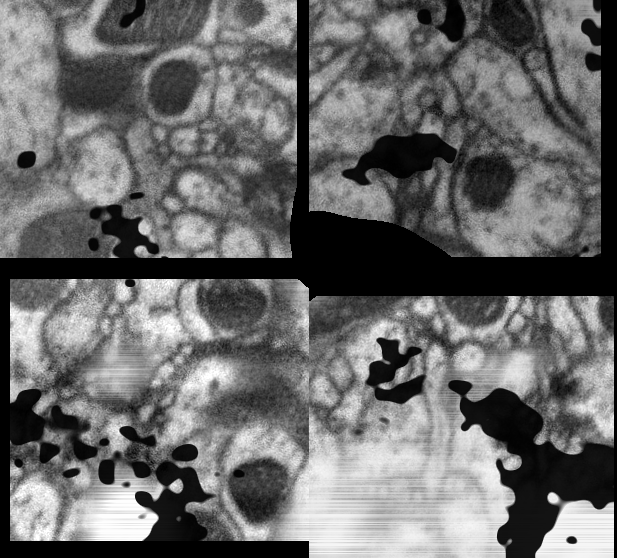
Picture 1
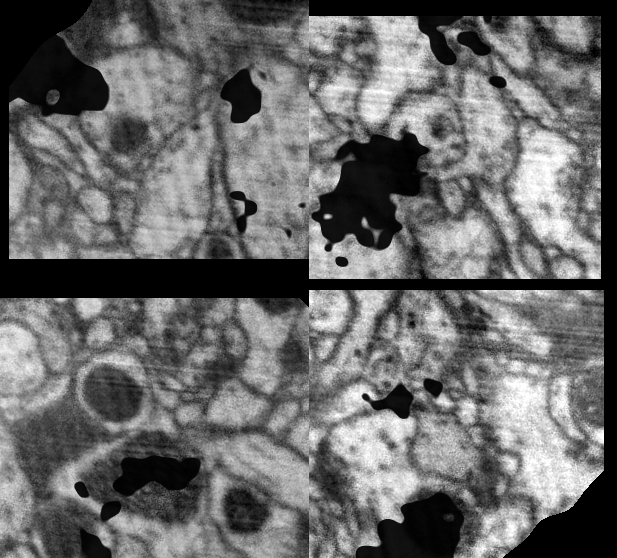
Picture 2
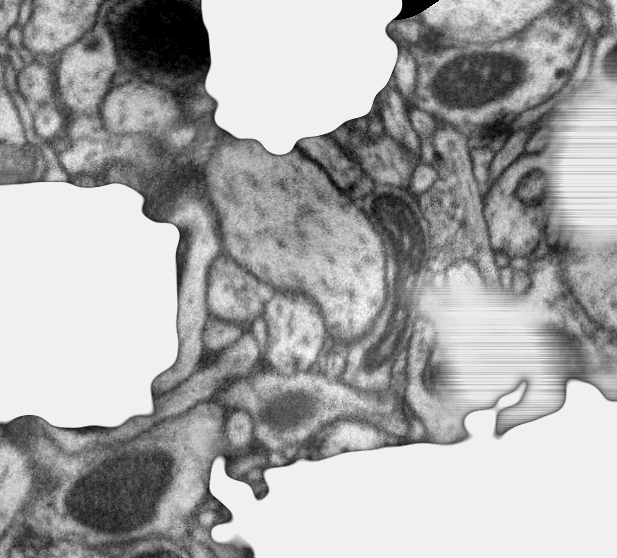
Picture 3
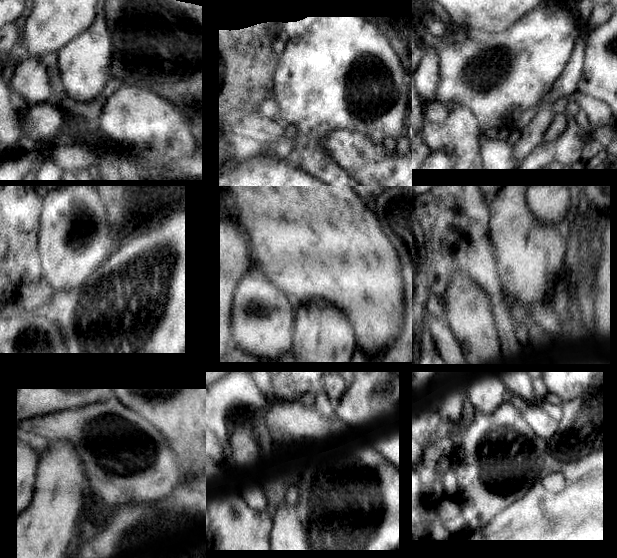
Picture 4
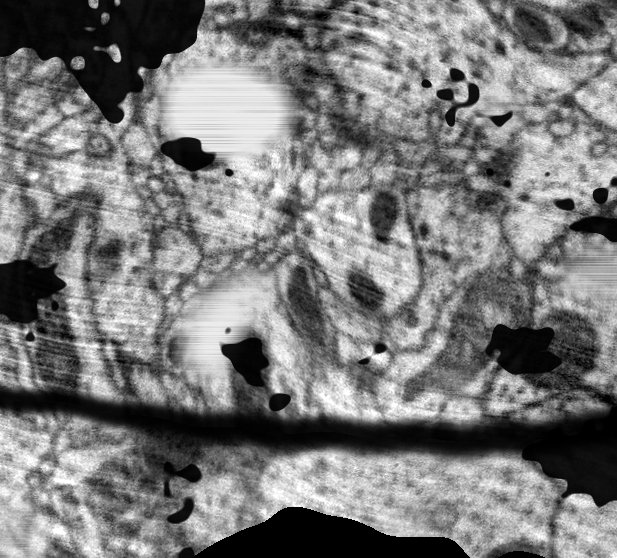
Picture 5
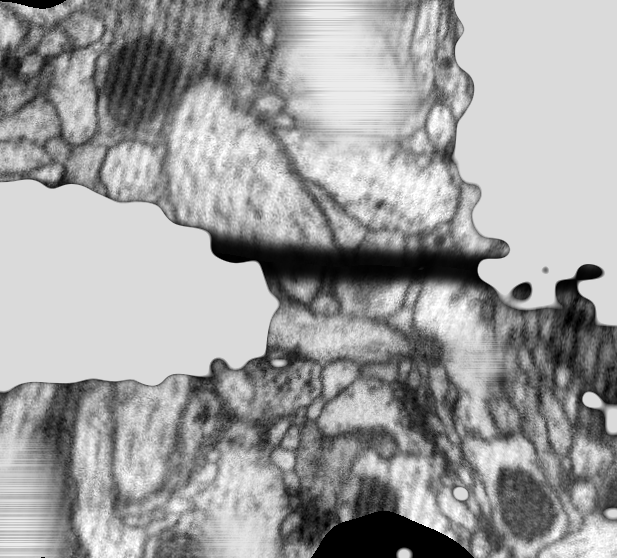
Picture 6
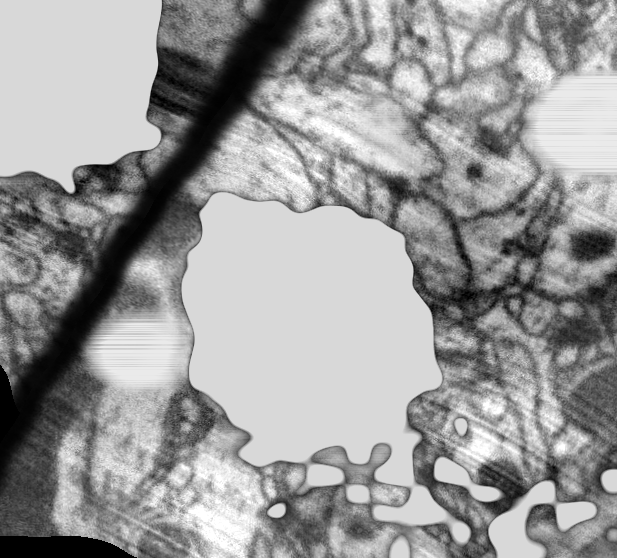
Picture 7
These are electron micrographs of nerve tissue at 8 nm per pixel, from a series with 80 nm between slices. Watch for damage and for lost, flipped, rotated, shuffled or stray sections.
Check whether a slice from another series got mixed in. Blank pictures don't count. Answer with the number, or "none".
5

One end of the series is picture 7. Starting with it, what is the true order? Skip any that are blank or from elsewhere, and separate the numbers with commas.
7, 6, 2, 1, 4, 3

